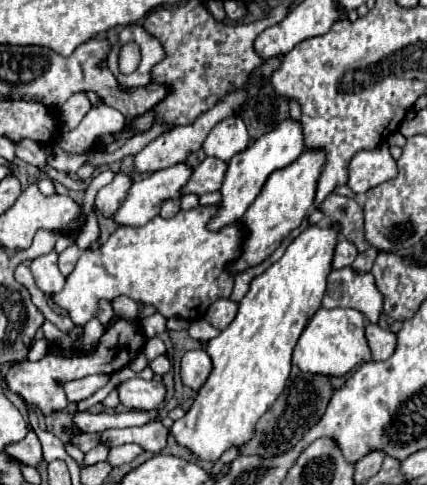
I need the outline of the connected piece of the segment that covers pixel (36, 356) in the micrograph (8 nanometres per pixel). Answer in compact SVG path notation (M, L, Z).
M37 339L37 341L33 343L33 347L31 347L31 351L29 351L27 359L29 359L29 361L39 361L39 359L45 355L47 345L49 345L49 341L47 341L47 339Z

